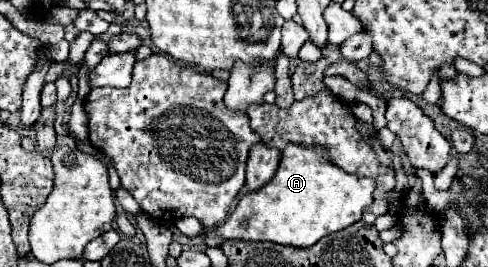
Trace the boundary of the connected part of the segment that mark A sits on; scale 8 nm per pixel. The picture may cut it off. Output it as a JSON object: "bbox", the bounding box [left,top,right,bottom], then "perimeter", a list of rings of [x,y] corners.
{"bbox":[206,144,376,248],"perimeter":[[[288,144],[282,150],[278,172],[274,174],[274,178],[266,186],[262,186],[260,190],[244,194],[238,200],[234,212],[226,216],[224,224],[206,230],[206,246],[220,248],[224,244],[224,240],[274,242],[274,244],[292,246],[292,248],[314,246],[320,238],[358,222],[362,216],[362,210],[372,204],[374,186],[376,184],[372,178],[360,178],[360,176],[348,174],[348,172],[340,170],[338,166],[330,164],[324,148],[308,148],[308,146],[300,146],[300,144]]]}

